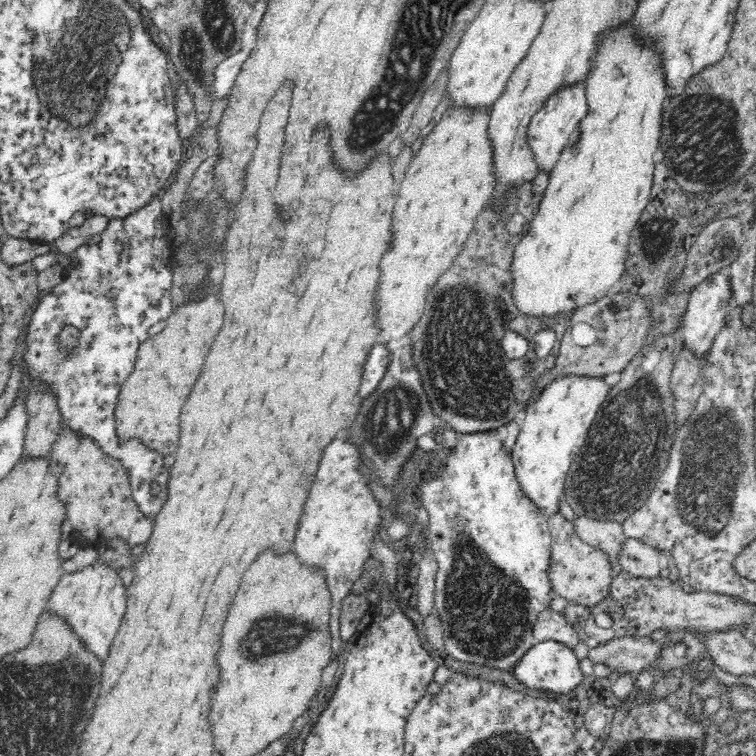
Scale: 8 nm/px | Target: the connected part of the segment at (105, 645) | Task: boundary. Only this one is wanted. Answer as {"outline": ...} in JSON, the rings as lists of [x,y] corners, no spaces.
{"outline":[[[94,562],[82,570],[64,572],[58,584],[54,586],[41,614],[48,613],[62,619],[66,627],[82,642],[86,652],[94,654],[98,660],[104,660],[124,616],[124,590],[124,584],[116,569],[107,564]]]}

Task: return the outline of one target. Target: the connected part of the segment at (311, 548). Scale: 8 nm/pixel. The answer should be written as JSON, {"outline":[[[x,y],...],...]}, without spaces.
{"outline":[[[334,440],[334,442],[330,442],[326,446],[326,450],[324,450],[324,454],[322,454],[322,458],[318,462],[318,470],[314,474],[314,484],[312,484],[310,494],[306,498],[306,506],[302,510],[302,516],[300,516],[300,522],[298,522],[298,532],[296,532],[296,538],[294,538],[296,558],[302,564],[310,566],[312,571],[322,573],[322,579],[324,579],[326,587],[330,590],[332,604],[329,626],[332,634],[332,658],[337,657],[340,653],[341,634],[339,618],[341,617],[343,600],[346,596],[350,595],[350,584],[362,572],[362,566],[366,556],[368,556],[373,535],[375,534],[375,527],[382,519],[381,514],[384,511],[368,488],[366,484],[367,478],[362,478],[356,472],[356,466],[358,466],[358,450],[354,446],[350,446],[344,440]]]}

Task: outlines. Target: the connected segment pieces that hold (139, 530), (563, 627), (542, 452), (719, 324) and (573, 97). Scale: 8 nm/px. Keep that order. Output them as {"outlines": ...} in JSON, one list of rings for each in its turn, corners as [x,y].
{"outlines":[[[[61,429],[47,462],[50,466],[62,464],[56,496],[64,504],[64,510],[70,510],[66,512],[66,518],[74,526],[72,530],[81,532],[92,543],[109,538],[122,538],[130,547],[144,543],[150,538],[154,524],[153,517],[142,512],[138,501],[133,497],[130,474],[124,468],[124,480],[122,480],[120,478],[122,468],[118,460],[105,456],[94,442],[83,440],[70,430]]],[[[551,609],[545,610],[539,616],[537,625],[534,627],[534,636],[539,642],[557,640],[568,644],[570,648],[576,648],[576,644],[581,640],[577,628],[566,620],[563,613]]],[[[569,376],[555,380],[526,410],[510,459],[520,491],[543,516],[558,513],[567,476],[586,442],[588,428],[608,391],[601,378]]],[[[720,270],[700,280],[688,294],[686,320],[684,320],[684,330],[678,337],[679,343],[693,346],[697,352],[704,352],[711,348],[715,336],[724,327],[726,315],[729,314],[733,304],[733,294],[731,275],[728,276]]],[[[580,83],[552,95],[546,101],[545,106],[532,117],[527,126],[526,144],[530,147],[530,154],[534,157],[536,168],[539,171],[549,173],[554,168],[561,152],[569,144],[570,137],[577,130],[588,111],[587,87]]]]}

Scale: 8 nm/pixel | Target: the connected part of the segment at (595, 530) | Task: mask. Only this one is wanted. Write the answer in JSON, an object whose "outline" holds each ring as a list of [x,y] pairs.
{"outline":[[[577,516],[573,521],[582,540],[601,548],[609,556],[618,558],[626,539],[630,538],[624,532],[623,523],[620,520],[598,520]]]}

